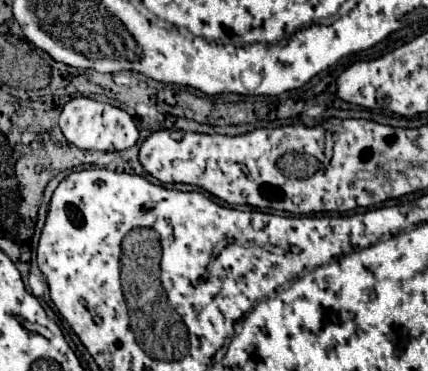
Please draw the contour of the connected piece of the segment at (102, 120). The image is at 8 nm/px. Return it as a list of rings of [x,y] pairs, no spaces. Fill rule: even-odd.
[[[75,97],[71,99],[59,117],[59,127],[65,139],[79,149],[95,149],[95,151],[121,151],[133,147],[139,141],[139,129],[133,117],[113,105],[89,99],[89,97]]]

